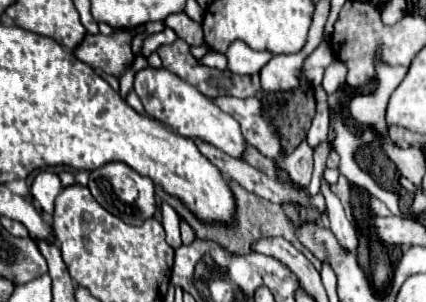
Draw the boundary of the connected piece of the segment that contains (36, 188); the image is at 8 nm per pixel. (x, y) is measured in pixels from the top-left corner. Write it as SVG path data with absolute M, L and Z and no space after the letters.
M40 171L30 187L30 193L34 197L34 201L40 205L40 209L46 215L52 215L54 211L54 199L58 197L58 193L62 191L62 183L58 179L56 173L52 171Z

